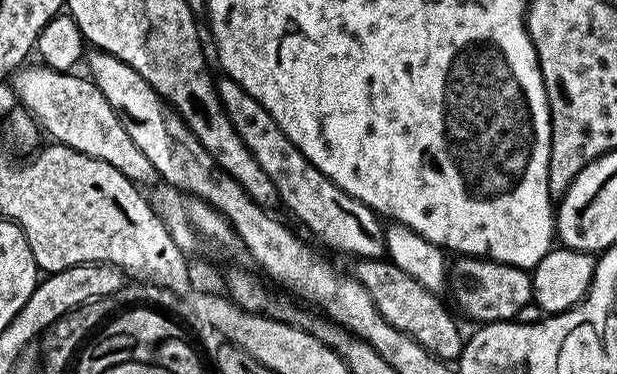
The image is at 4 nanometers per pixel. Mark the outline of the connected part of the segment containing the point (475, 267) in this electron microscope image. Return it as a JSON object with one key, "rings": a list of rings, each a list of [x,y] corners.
{"rings":[[[461,256],[457,263],[451,266],[451,290],[453,298],[461,305],[461,310],[469,318],[474,318],[474,323],[507,322],[513,320],[516,312],[523,305],[533,302],[533,279],[530,271],[520,270],[517,266],[508,266],[505,262],[495,262],[492,258],[480,256]]]}

